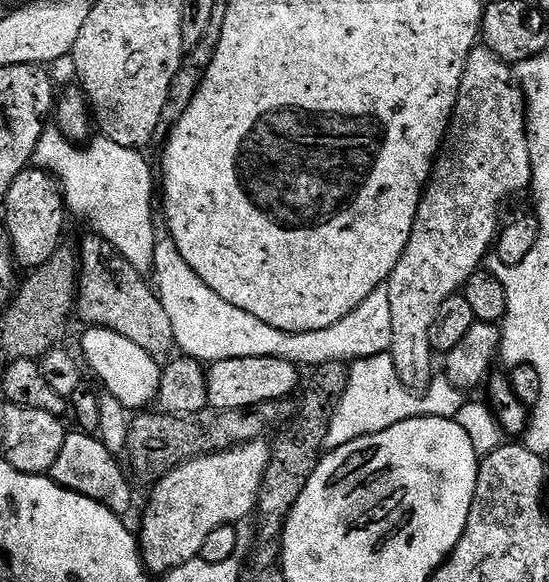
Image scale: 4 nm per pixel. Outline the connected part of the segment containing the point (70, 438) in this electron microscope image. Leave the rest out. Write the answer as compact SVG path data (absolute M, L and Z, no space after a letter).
M82 431L68 432L65 444L57 454L57 463L53 463L50 471L51 480L69 491L77 491L77 495L85 495L97 503L101 503L109 511L127 515L131 509L131 485L119 466L120 458L105 447L98 436Z

